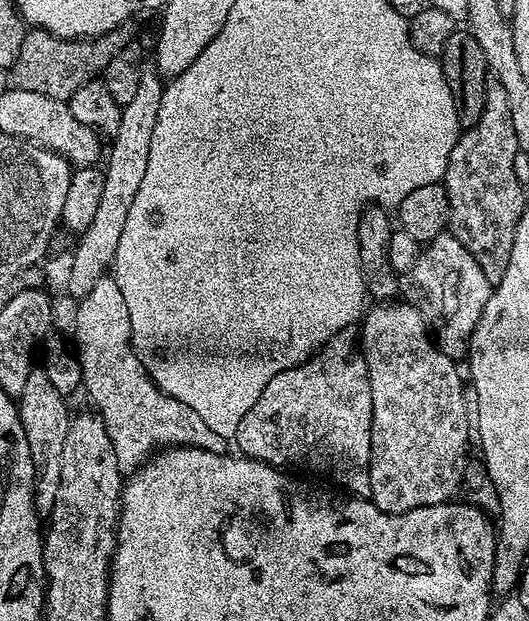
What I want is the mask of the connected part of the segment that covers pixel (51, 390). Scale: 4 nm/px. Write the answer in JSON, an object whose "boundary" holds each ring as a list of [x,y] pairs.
{"boundary":[[[34,367],[27,375],[20,398],[17,414],[21,417],[23,431],[27,431],[27,447],[31,447],[31,463],[35,467],[33,476],[33,502],[38,514],[47,515],[55,507],[55,495],[59,491],[59,467],[63,463],[63,446],[71,424],[70,402],[51,384],[44,368]]]}

